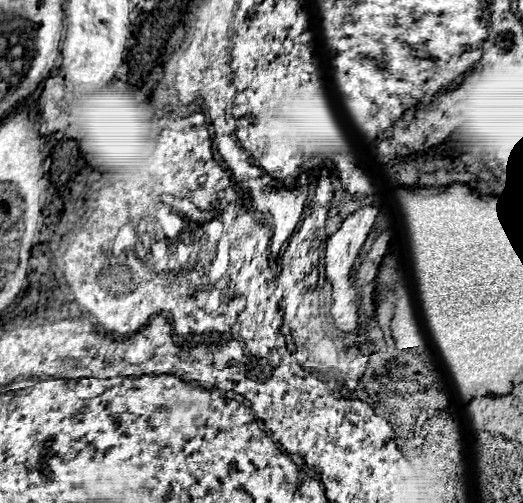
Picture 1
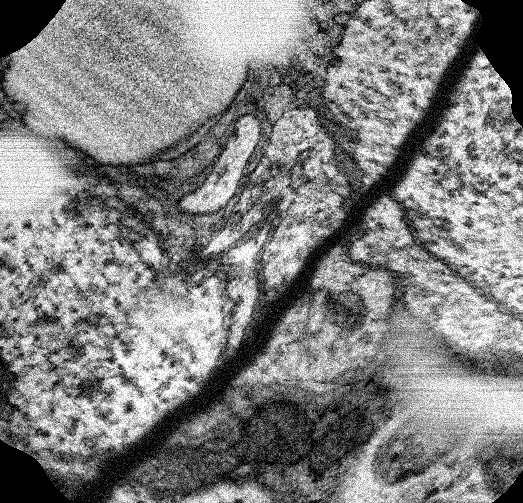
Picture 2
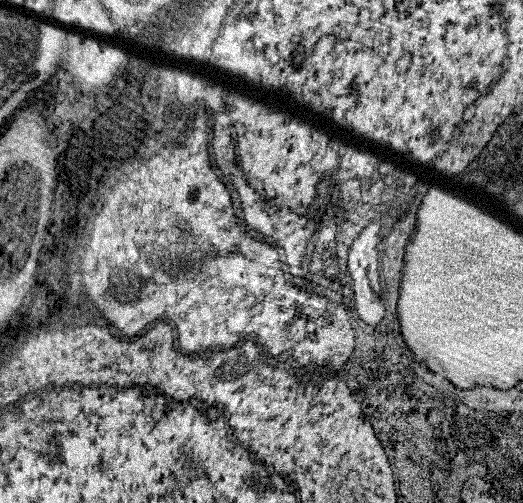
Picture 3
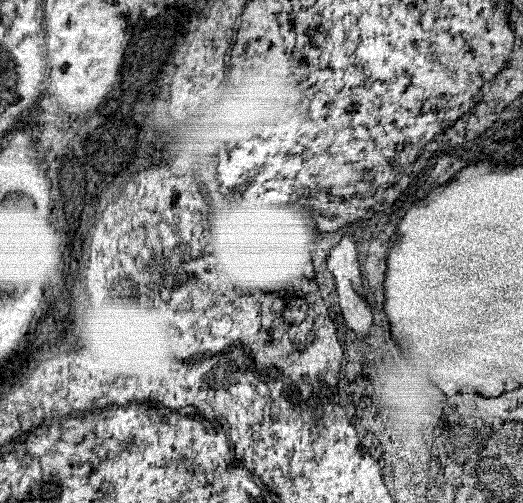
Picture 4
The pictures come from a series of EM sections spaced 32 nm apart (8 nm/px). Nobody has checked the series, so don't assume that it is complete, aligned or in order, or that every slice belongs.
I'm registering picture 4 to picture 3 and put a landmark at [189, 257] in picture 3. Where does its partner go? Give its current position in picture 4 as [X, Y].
[171, 260]

